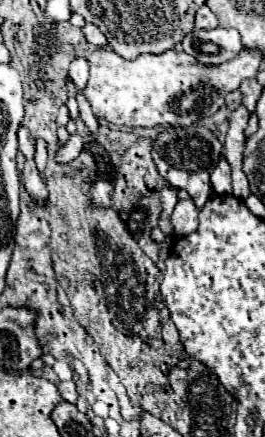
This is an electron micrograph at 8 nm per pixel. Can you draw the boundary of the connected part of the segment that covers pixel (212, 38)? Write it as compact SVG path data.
M194 29L192 35L186 35L182 41L182 49L194 55L200 63L220 65L234 59L244 47L240 41L240 33L236 29Z

